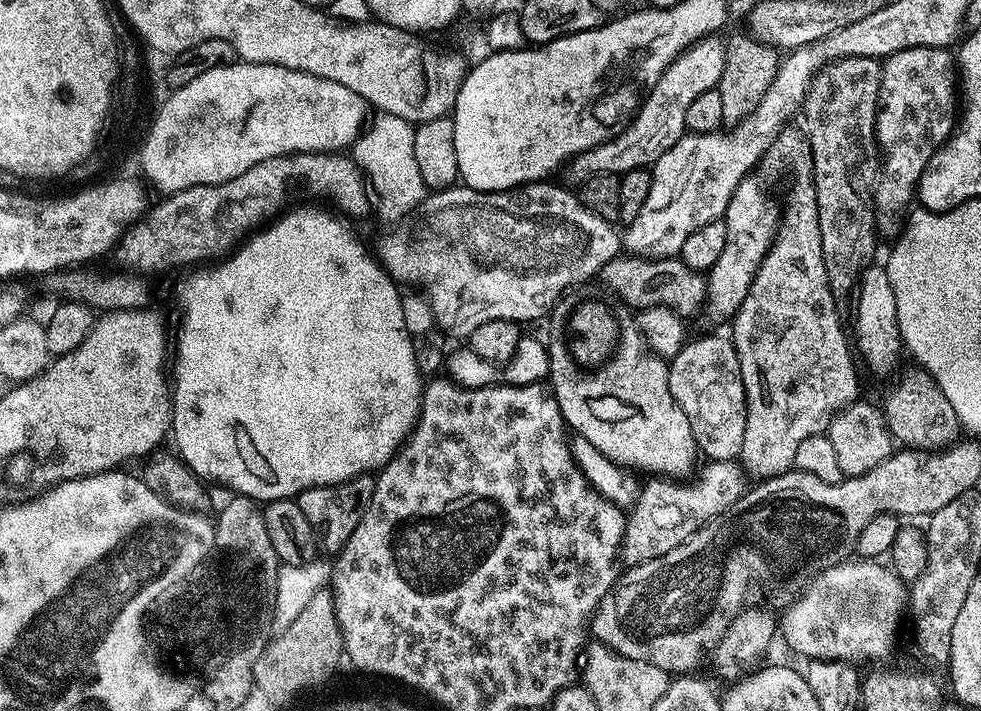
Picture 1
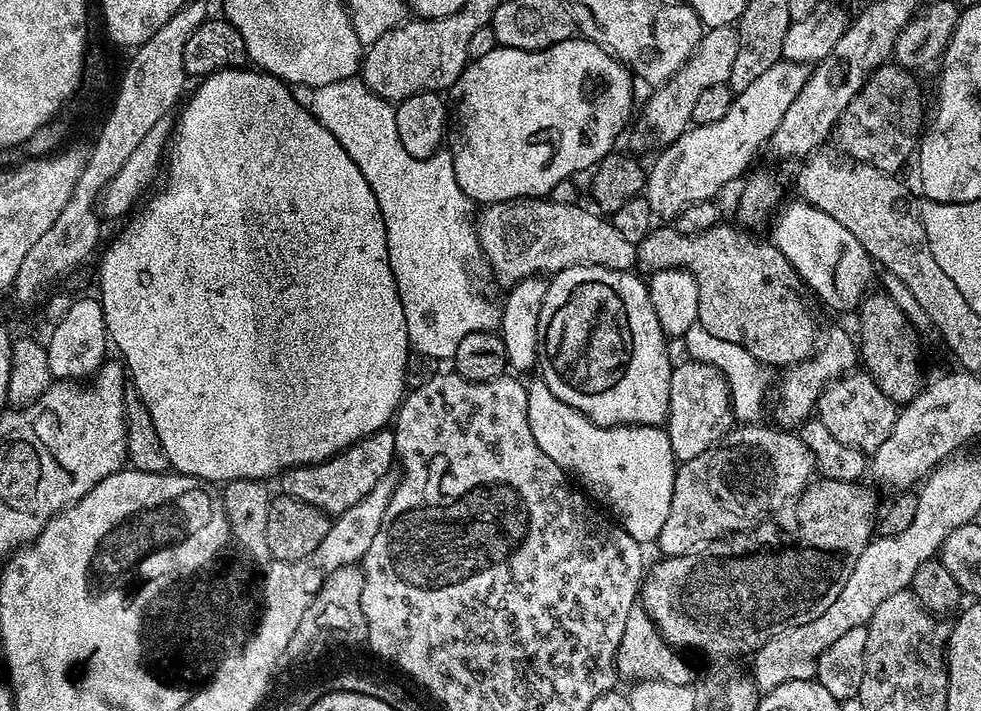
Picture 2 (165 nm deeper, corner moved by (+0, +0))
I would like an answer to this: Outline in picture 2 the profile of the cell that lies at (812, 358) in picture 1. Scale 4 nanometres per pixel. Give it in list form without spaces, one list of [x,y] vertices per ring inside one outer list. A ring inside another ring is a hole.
[[[840,328],[823,333],[818,347],[808,359],[783,369],[780,380],[780,397],[776,400],[775,423],[785,430],[795,429],[815,413],[816,404],[825,388],[842,376],[848,375],[858,364],[858,344]]]

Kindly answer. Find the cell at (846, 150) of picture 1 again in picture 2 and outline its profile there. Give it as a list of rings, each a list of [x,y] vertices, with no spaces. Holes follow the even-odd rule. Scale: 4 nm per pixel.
[[[885,62],[872,71],[834,129],[834,141],[845,157],[862,164],[873,164],[879,172],[893,174],[899,173],[899,168],[911,156],[913,159],[926,116],[924,120],[924,96],[920,93],[920,84],[912,76],[915,75],[897,62]]]

